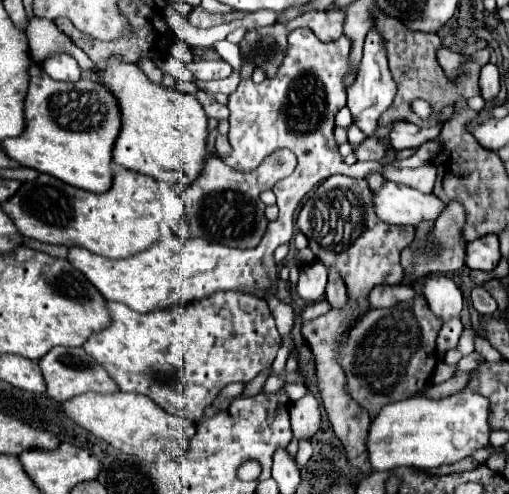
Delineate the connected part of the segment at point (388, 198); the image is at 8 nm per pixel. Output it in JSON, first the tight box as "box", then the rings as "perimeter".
{"box":[374,180,444,226],"perimeter":[[[384,180],[380,190],[374,190],[374,210],[382,222],[416,226],[422,220],[436,220],[444,204],[434,194],[422,194],[406,184]]]}

